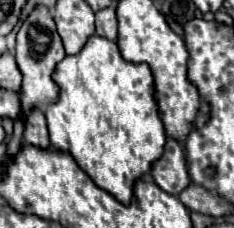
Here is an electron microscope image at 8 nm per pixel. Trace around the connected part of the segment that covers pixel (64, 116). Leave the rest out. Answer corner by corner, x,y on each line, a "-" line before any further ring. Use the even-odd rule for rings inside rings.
93,35
77,55
57,65
53,79
61,91
59,101
45,111
51,147
69,153
97,187
129,205
135,183
151,173
167,141
151,69
125,61
115,41

